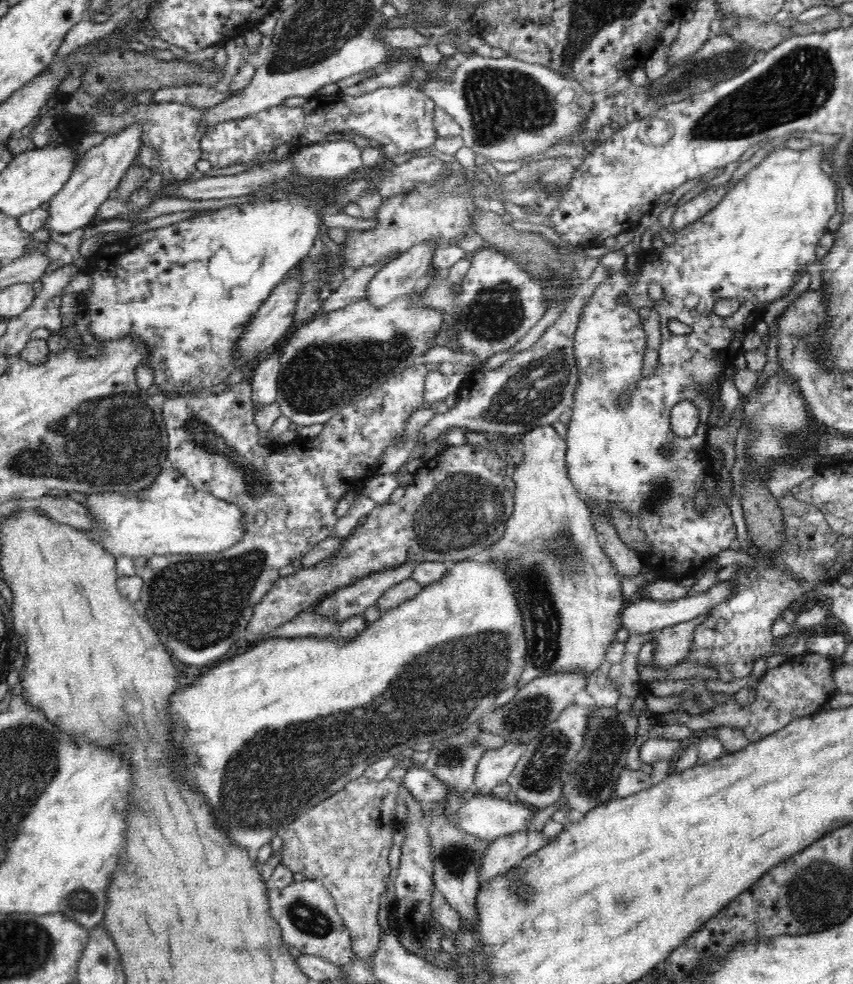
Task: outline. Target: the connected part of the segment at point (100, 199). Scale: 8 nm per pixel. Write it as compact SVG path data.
M136 122L136 124L128 126L126 130L106 137L98 146L91 147L80 156L79 161L72 169L70 180L50 200L50 208L48 208L50 218L48 218L44 229L38 234L39 237L47 238L51 232L68 234L93 224L100 206L109 198L109 194L118 188L126 170L137 159L142 131L141 122Z

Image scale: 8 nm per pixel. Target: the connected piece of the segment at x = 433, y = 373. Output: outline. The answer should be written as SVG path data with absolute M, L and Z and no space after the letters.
M437 367L428 368L428 376L425 380L424 402L425 405L436 406L450 394L457 394L461 382L467 376L462 368L456 370L452 375L443 374Z

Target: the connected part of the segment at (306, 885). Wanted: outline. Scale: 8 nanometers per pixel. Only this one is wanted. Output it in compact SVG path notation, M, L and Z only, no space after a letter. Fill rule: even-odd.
M297 877L283 889L268 889L269 916L282 929L282 938L300 952L323 958L334 964L351 961L354 954L351 935L328 889L320 881Z

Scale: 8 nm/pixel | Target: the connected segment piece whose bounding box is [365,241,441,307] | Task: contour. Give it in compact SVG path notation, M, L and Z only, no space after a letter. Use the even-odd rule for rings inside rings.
M430 241L421 243L376 271L365 292L369 303L382 307L414 292L416 280L431 272L432 256L440 247Z

